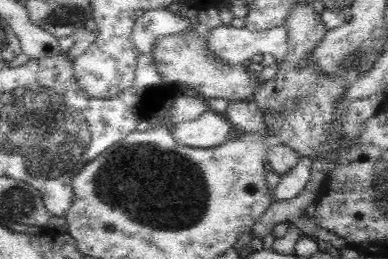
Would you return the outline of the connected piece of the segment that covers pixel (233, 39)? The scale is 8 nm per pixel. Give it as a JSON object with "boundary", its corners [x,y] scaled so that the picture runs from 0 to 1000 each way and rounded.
{"boundary":[[[567,97],[539,139],[544,208],[582,247],[613,251],[642,243],[655,212],[709,208],[719,251],[742,205],[742,135],[732,100],[706,104],[680,124],[644,124],[595,97]]]}

